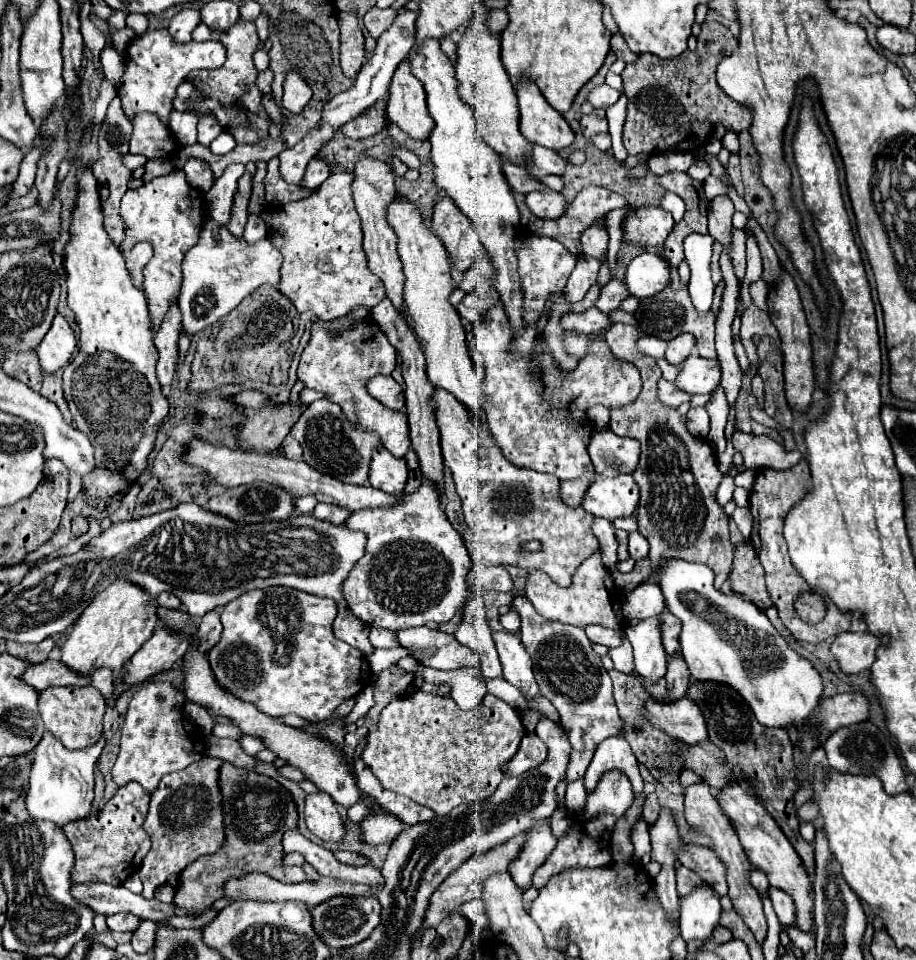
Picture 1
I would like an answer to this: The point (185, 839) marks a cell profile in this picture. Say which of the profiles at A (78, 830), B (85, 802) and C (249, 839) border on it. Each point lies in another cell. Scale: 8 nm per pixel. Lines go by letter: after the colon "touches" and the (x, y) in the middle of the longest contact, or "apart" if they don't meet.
A: touches (146, 833)
B: apart
C: touches (224, 823)

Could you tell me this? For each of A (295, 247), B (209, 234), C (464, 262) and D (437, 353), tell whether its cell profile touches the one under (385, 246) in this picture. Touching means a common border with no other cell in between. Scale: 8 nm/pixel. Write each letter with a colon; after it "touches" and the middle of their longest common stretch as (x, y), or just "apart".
A: touches (363, 237)
B: apart
C: apart
D: touches (397, 251)

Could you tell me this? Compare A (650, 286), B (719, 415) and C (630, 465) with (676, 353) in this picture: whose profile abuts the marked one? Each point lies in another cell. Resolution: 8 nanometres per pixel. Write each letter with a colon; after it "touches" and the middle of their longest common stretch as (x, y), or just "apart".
A: apart
B: apart
C: apart

